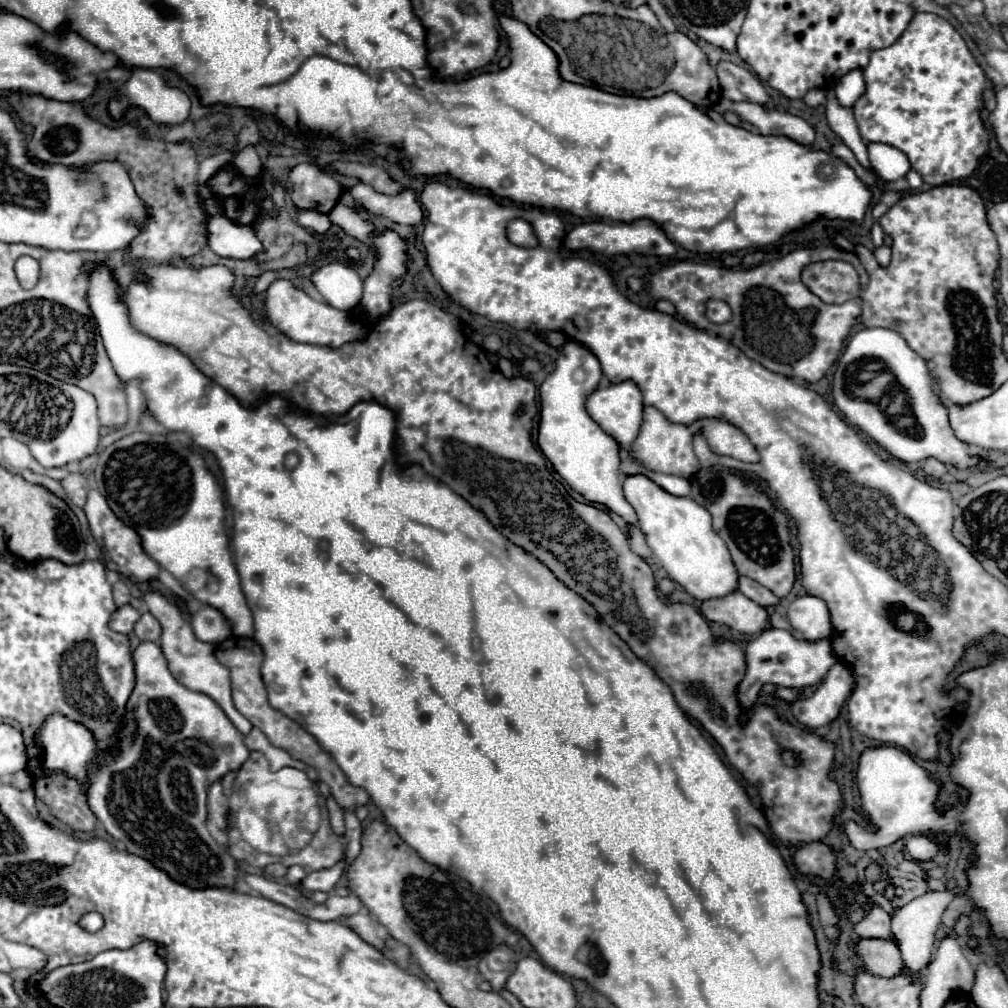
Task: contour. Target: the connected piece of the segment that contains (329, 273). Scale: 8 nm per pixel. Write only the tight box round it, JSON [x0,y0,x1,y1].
[310,262,362,310]

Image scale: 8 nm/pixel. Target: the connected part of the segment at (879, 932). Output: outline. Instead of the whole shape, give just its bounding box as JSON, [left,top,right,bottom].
[854,902,892,940]

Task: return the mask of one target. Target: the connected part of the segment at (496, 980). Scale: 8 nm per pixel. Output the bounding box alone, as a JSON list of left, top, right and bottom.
[480,962,510,992]

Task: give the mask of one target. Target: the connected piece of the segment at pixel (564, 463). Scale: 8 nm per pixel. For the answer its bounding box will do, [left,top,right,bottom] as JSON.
[538,342,638,524]

